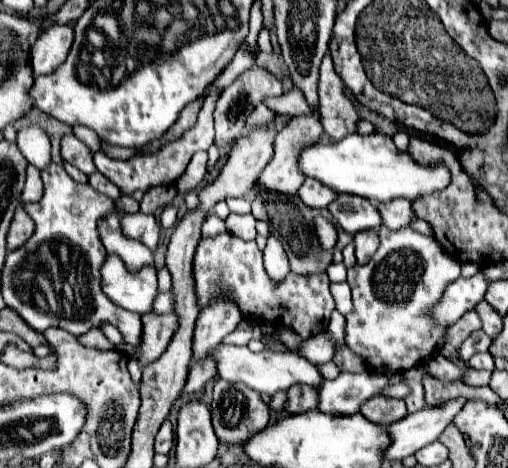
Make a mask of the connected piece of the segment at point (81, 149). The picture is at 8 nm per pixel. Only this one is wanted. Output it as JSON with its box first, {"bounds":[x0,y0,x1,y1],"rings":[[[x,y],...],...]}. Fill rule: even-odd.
{"bounds":[61,134,95,174],"rings":[[[67,134],[61,138],[61,156],[63,156],[63,160],[71,162],[73,166],[77,166],[85,174],[95,172],[91,150],[73,134]]]}

